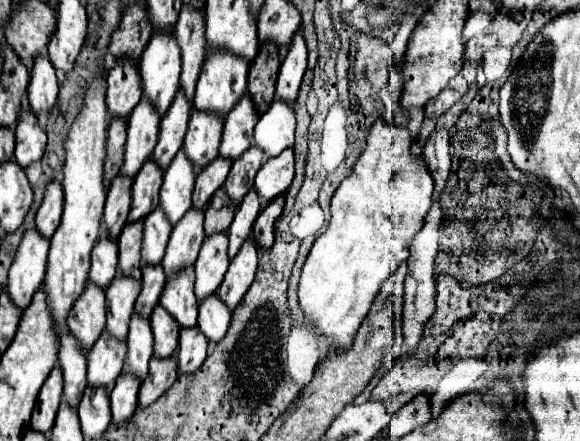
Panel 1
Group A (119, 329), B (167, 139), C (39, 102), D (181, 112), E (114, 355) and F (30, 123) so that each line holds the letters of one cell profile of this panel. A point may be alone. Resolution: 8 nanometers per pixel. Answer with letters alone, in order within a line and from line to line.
A
B D
C
E
F

